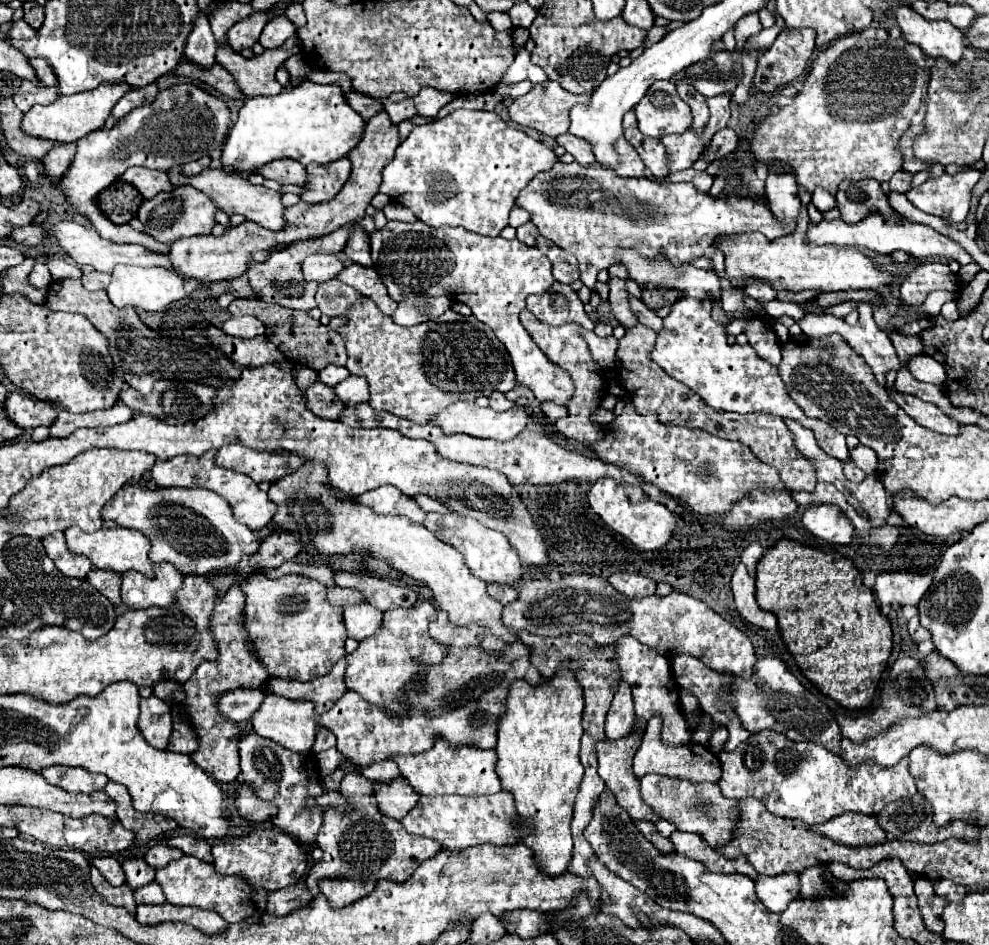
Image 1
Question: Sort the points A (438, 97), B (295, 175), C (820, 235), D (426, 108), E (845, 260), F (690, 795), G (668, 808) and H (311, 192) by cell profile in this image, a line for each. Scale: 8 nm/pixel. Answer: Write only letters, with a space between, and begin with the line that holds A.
A D
B
C
E
F G
H

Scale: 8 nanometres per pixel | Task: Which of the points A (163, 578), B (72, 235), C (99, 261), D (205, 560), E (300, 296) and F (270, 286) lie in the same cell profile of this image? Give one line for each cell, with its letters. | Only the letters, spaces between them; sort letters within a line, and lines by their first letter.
A
B C
D
E F

